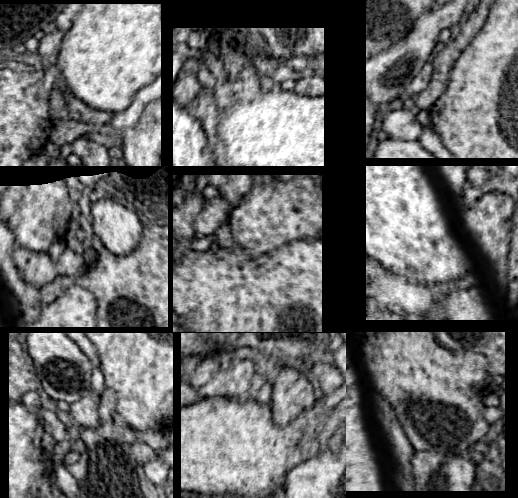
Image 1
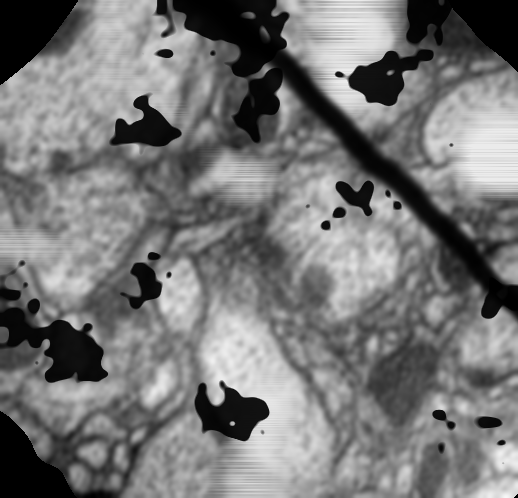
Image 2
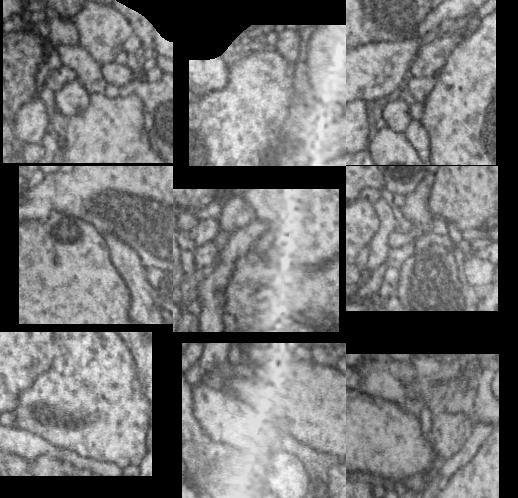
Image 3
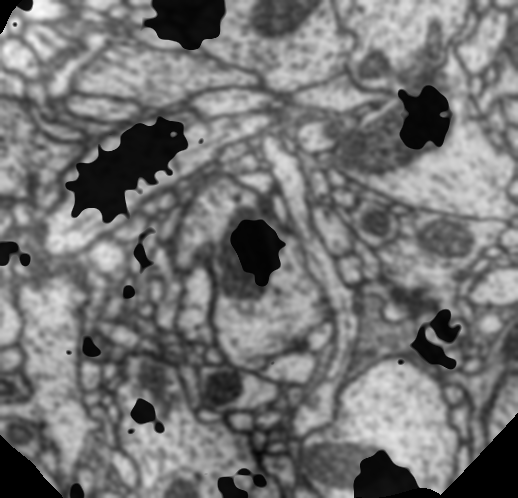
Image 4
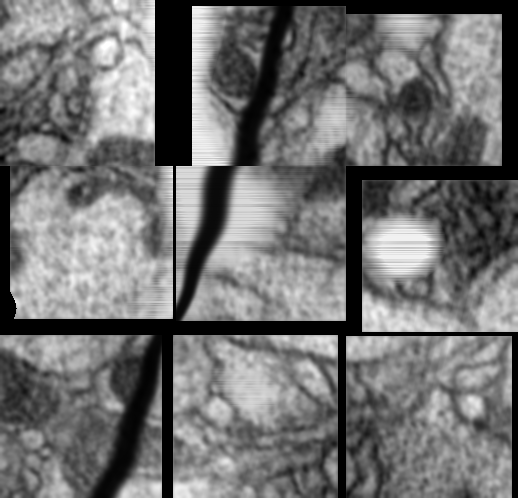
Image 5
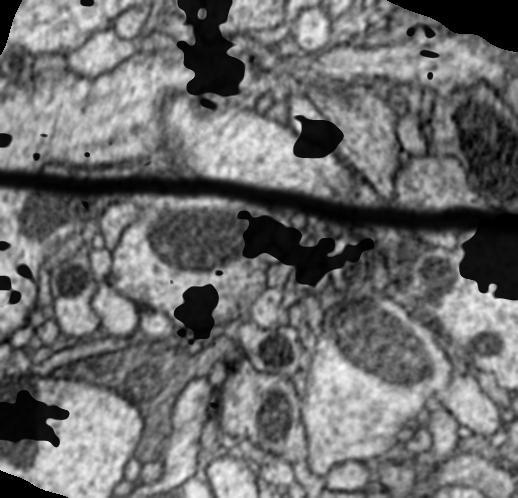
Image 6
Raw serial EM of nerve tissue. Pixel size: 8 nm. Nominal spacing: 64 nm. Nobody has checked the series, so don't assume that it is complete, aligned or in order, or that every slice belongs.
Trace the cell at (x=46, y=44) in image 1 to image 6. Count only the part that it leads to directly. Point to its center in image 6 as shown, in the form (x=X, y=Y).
(x=151, y=470)

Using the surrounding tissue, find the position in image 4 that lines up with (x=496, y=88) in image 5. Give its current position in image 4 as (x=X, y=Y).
(x=175, y=457)

